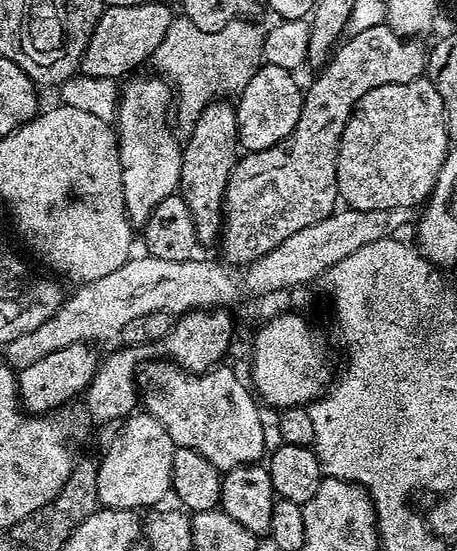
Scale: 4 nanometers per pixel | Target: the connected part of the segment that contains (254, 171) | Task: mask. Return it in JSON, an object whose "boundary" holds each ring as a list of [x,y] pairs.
{"boundary":[[[387,24],[364,29],[358,35],[346,37],[320,67],[317,79],[304,91],[299,112],[299,124],[279,144],[262,150],[250,150],[237,159],[235,168],[227,180],[225,208],[221,223],[219,247],[224,257],[233,264],[248,264],[267,256],[287,236],[295,236],[299,228],[319,224],[331,216],[339,206],[337,192],[337,153],[343,136],[343,128],[350,114],[357,109],[357,102],[371,88],[379,88],[392,82],[410,82],[426,73],[424,41],[413,36],[397,34]]]}

